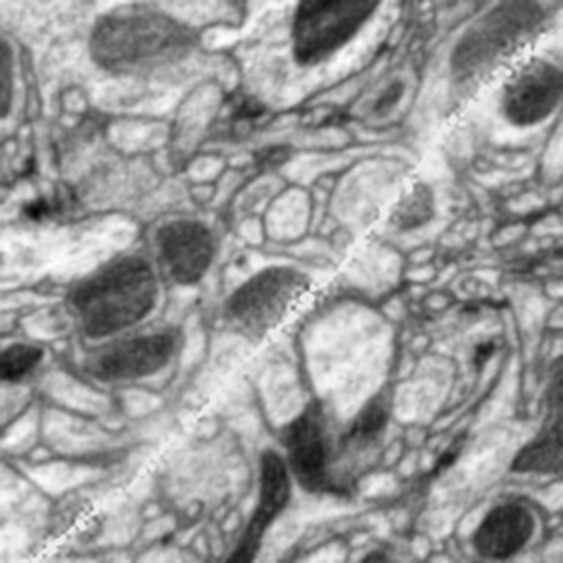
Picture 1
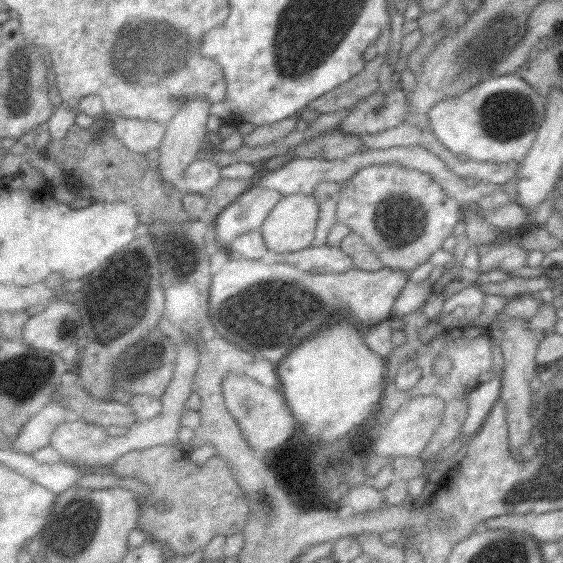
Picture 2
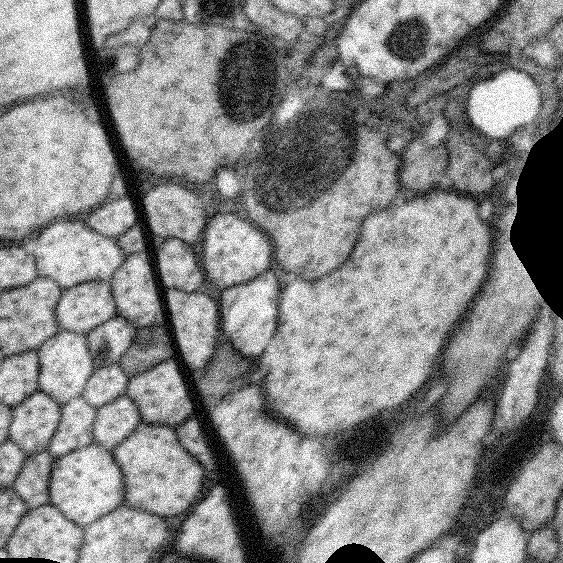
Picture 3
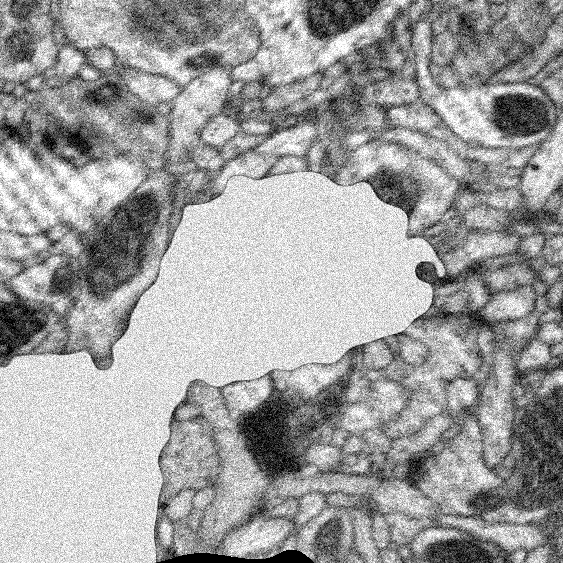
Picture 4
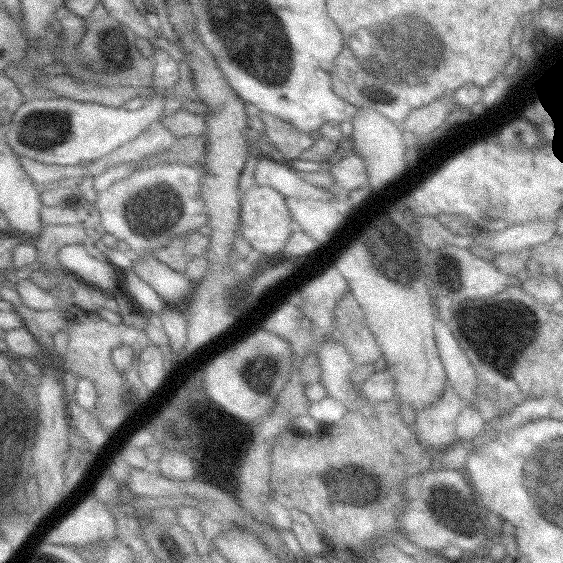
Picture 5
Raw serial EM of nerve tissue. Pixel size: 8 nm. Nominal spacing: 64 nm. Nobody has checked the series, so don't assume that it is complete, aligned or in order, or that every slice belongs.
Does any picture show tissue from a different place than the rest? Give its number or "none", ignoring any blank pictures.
3

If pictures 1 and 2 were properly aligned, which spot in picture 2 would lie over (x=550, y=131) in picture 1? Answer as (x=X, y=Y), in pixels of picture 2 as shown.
(x=529, y=149)

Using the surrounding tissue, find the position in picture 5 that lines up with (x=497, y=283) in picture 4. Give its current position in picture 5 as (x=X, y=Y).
(x=56, y=284)

